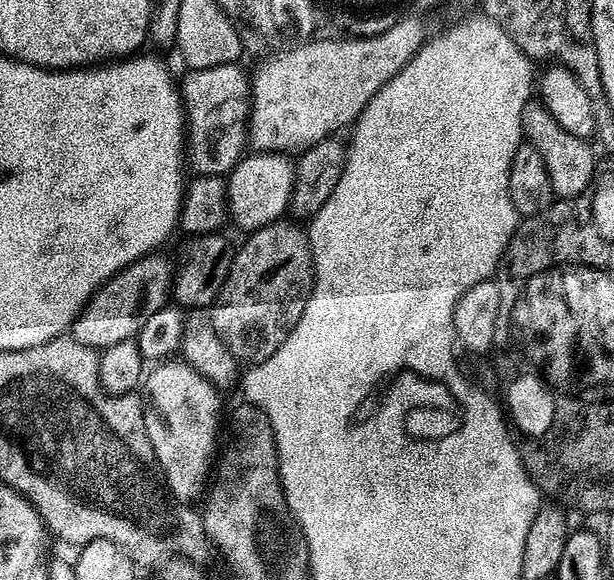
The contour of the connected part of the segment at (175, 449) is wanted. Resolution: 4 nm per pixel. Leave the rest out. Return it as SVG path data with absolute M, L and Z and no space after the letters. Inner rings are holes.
M161 363L150 368L144 378L145 426L173 500L197 503L206 492L211 466L215 461L215 450L219 445L217 420L221 417L221 401L217 397L220 396L218 390L207 383L207 379L200 377L190 365L169 364L173 363ZM161 389L173 390L164 397Z

